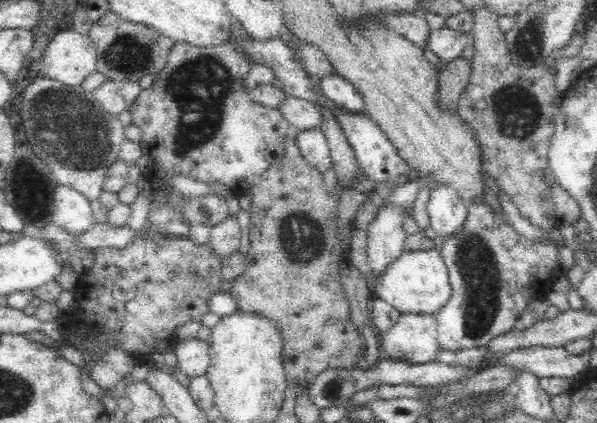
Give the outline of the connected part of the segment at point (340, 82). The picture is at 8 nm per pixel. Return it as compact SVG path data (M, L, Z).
M333 73L320 79L321 92L339 109L349 113L367 114L363 96L343 76Z

